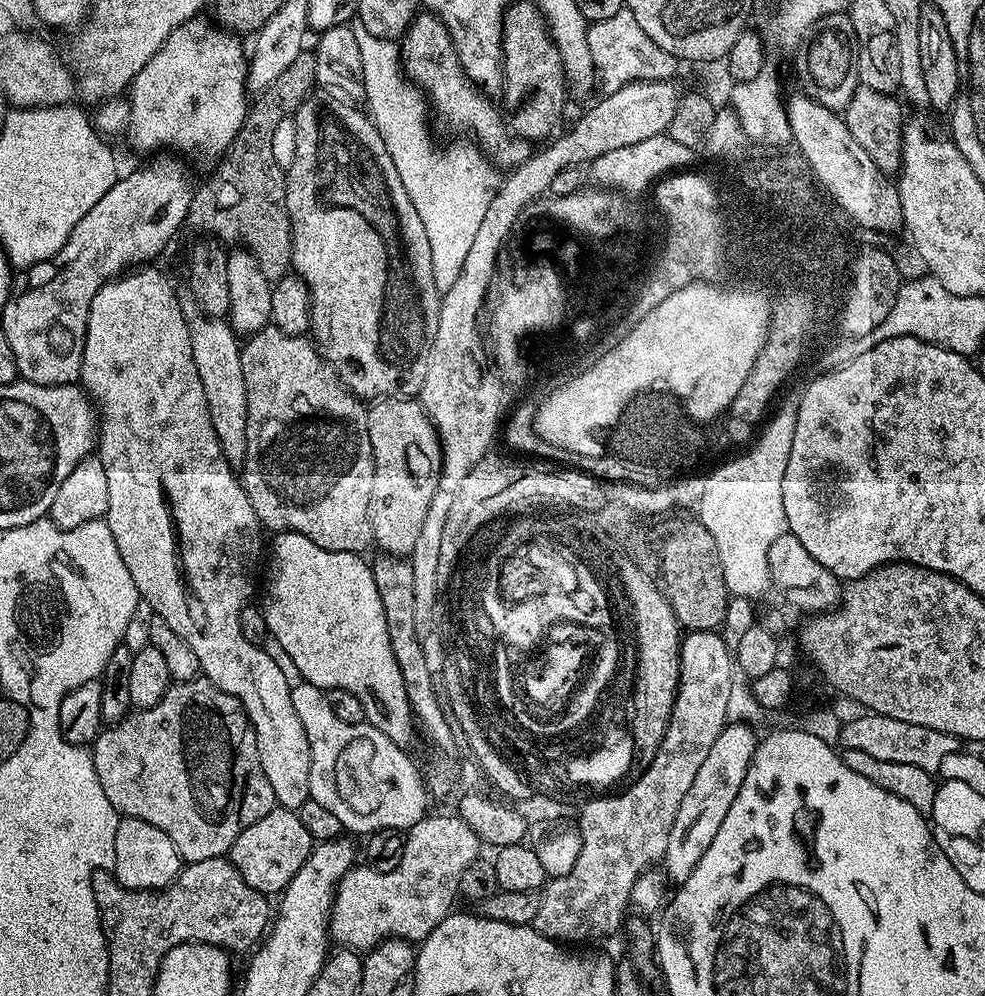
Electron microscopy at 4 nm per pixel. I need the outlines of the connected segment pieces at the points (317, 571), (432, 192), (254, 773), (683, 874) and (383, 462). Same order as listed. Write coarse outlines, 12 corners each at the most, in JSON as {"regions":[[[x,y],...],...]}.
{"regions":[[[271,537],[271,639],[408,746],[414,717],[369,561]],[[351,27],[363,103],[430,241],[434,286],[458,282],[497,165],[435,148],[399,43]],[[169,684],[105,727],[94,770],[181,861],[277,807],[243,706]],[[729,723],[674,820],[662,861],[690,878],[734,806],[758,736]],[[416,398],[367,409],[375,547],[407,557],[440,485]]]}

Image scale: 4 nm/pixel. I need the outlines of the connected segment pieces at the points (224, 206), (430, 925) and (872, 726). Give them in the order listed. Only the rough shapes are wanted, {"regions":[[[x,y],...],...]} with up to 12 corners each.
{"regions":[[[302,54],[251,101],[187,227],[237,240],[270,282],[292,227],[274,134],[316,84]],[[455,814],[407,829],[389,872],[336,887],[337,945],[422,942],[453,911],[479,836]],[[875,714],[845,719],[844,748],[933,774],[961,741]]]}

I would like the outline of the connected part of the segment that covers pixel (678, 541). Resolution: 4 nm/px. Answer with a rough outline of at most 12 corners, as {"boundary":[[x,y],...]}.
{"boundary":[[691,518],[668,542],[680,618],[721,627],[730,593],[710,530]]}

